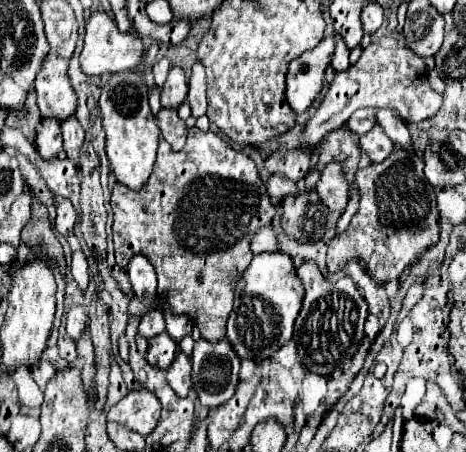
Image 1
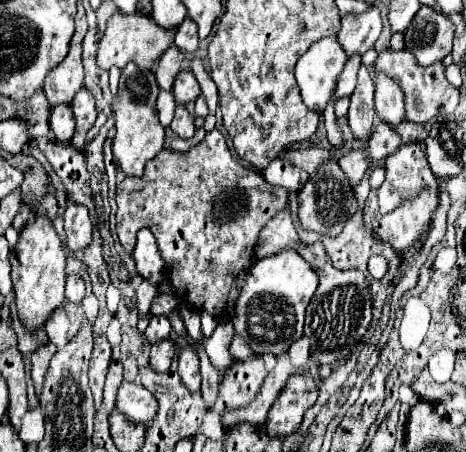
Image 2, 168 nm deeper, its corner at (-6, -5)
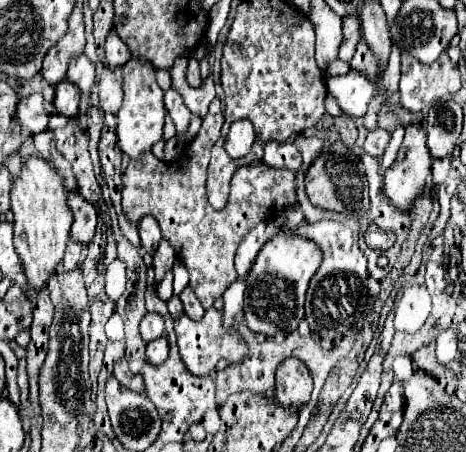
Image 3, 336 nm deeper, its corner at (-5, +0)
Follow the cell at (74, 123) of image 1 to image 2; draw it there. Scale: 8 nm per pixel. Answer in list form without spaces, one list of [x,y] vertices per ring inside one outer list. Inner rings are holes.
[[[80,90],[80,94],[76,94],[76,98],[72,100],[72,112],[74,112],[74,120],[76,120],[76,132],[84,130],[88,132],[94,126],[96,120],[96,108],[92,102],[92,94],[88,94],[88,90]]]

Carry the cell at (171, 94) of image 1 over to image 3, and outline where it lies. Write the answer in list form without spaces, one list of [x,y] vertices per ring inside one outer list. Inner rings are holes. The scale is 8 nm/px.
[[[189,57],[189,65],[187,65],[187,83],[191,87],[199,87],[201,85],[201,75],[199,75],[199,61],[195,57]]]

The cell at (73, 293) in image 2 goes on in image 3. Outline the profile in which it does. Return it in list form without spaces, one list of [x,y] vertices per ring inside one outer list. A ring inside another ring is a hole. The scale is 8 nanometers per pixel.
[[[69,239],[69,243],[67,243],[67,251],[65,251],[65,257],[63,257],[63,267],[65,267],[67,271],[75,269],[75,265],[79,265],[81,259],[83,259],[83,251],[85,251],[85,249],[83,249],[81,243]]]

